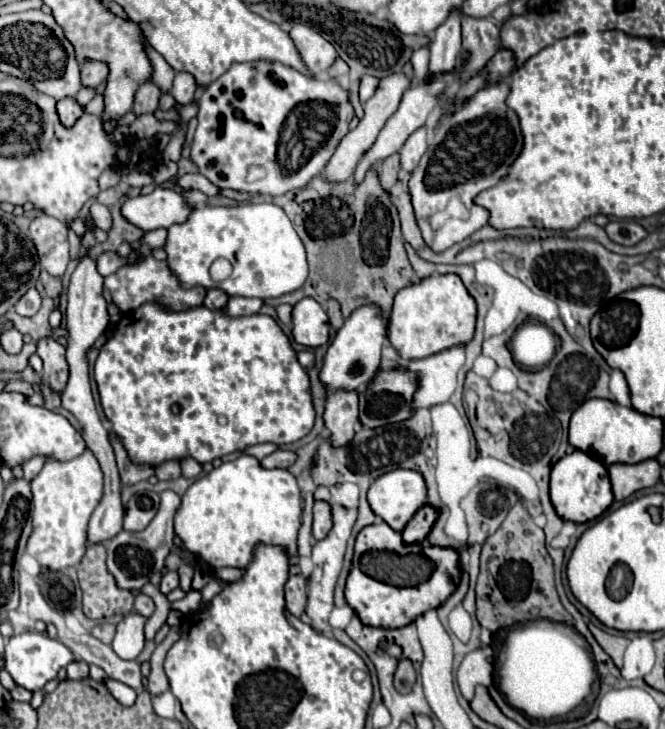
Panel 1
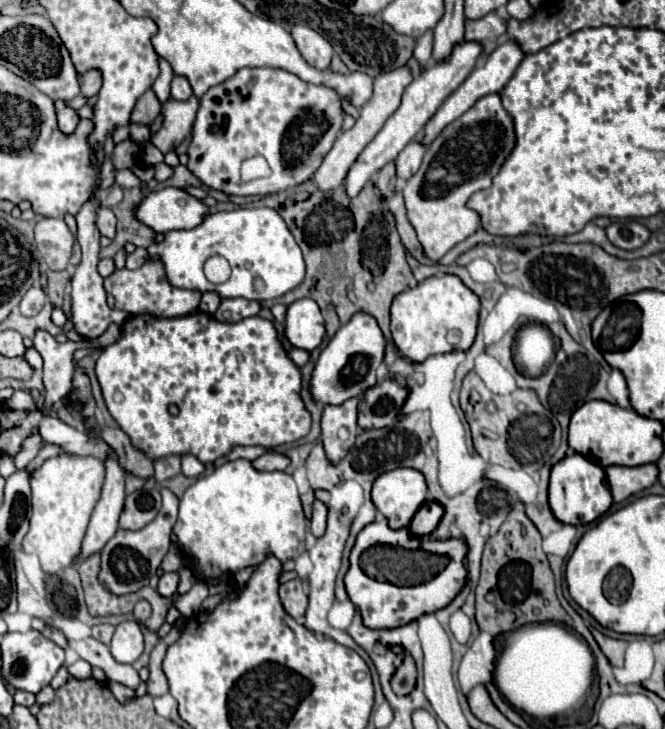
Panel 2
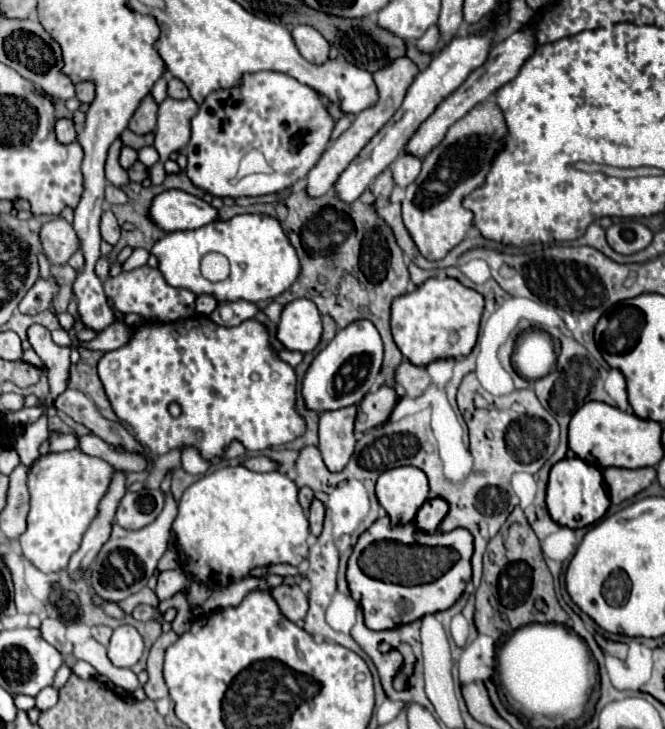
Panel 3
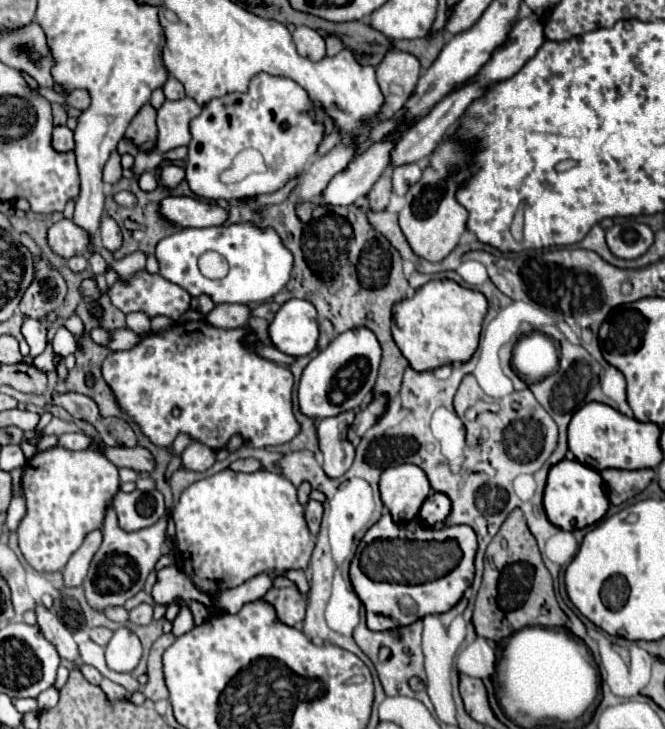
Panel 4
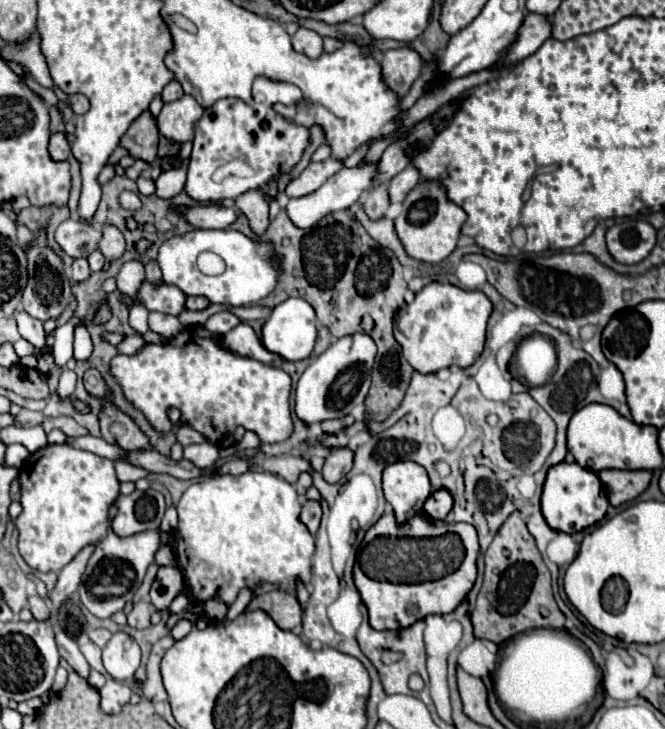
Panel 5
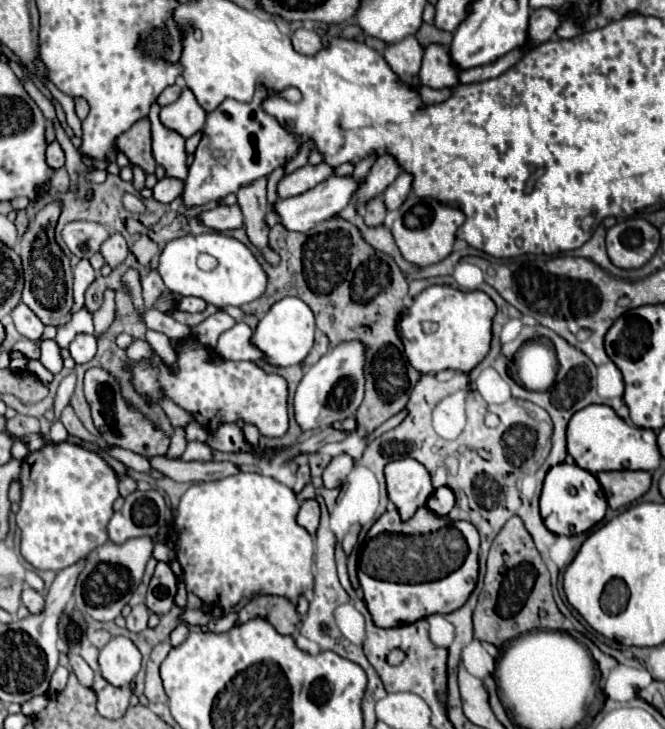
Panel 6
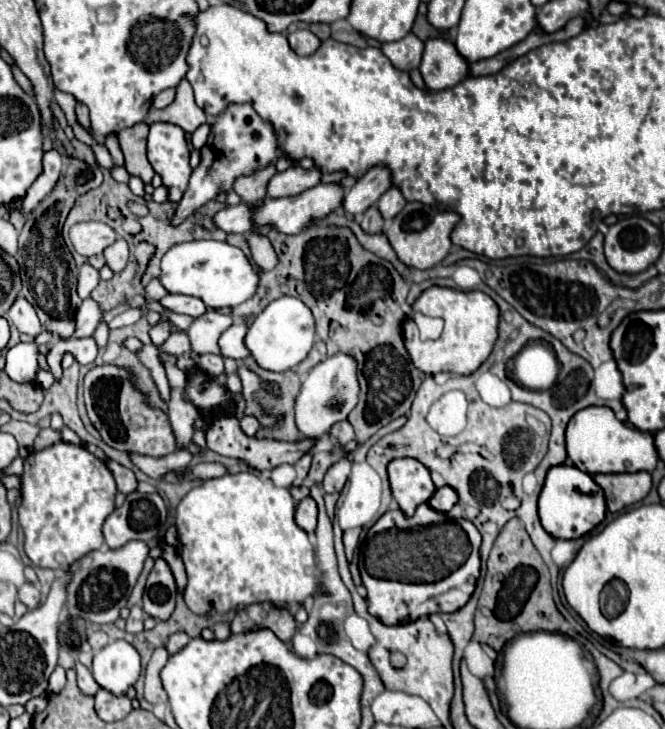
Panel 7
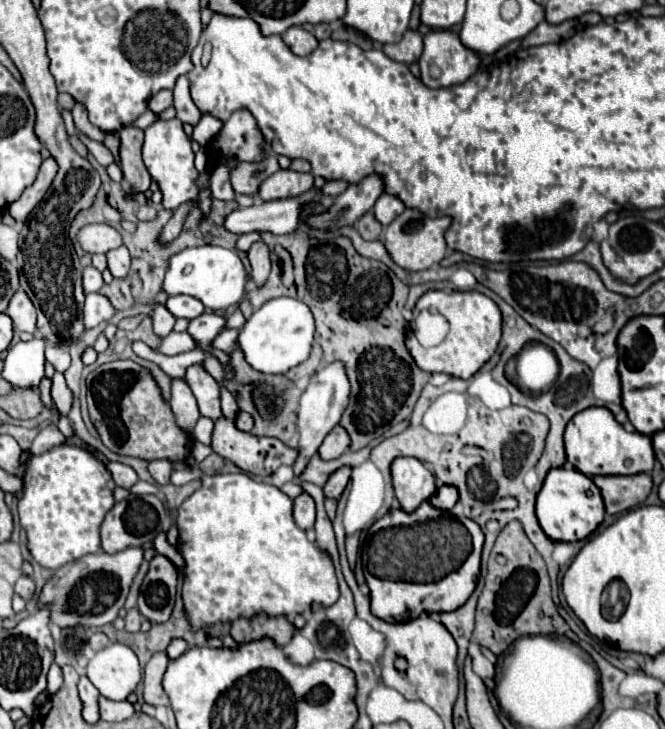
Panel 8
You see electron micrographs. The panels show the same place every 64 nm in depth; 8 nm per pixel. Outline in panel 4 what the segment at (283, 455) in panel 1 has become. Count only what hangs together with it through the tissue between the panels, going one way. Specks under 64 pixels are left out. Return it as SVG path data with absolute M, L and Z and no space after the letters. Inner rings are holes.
M248 458L248 460L236 460L236 462L232 462L230 468L232 468L234 472L256 472L256 470L262 468L262 464L260 464L258 460Z

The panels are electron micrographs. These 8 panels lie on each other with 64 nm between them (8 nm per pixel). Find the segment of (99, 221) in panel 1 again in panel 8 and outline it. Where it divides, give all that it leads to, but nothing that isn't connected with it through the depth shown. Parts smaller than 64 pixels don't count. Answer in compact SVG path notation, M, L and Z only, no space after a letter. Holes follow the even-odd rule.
M120 246L112 252L106 254L108 256L108 270L112 272L114 278L126 278L130 272L130 254L126 246Z

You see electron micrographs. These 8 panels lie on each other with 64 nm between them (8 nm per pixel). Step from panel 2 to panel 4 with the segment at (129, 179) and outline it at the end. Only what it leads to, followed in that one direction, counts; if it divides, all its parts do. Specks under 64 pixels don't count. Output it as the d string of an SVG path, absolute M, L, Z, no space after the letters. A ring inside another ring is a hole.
M114 152L114 154L110 156L110 160L106 162L106 166L104 166L104 176L102 176L102 180L104 180L106 184L116 184L116 182L120 180L120 176L122 176L120 156Z

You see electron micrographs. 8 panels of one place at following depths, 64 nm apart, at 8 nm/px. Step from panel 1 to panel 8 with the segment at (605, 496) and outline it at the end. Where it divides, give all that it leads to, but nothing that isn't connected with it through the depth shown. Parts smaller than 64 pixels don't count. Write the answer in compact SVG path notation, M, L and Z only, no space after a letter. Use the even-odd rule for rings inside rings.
M554 468L548 472L538 498L536 498L536 518L550 540L558 542L578 542L588 538L604 520L604 502L596 484L578 470Z

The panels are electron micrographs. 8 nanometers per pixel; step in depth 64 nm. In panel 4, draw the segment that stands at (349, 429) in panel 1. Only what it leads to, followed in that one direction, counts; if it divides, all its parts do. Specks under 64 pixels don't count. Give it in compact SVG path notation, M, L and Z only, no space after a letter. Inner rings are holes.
M354 412L320 420L320 452L324 456L322 468L328 478L340 478L354 462L354 446L346 440L346 430L354 422Z

